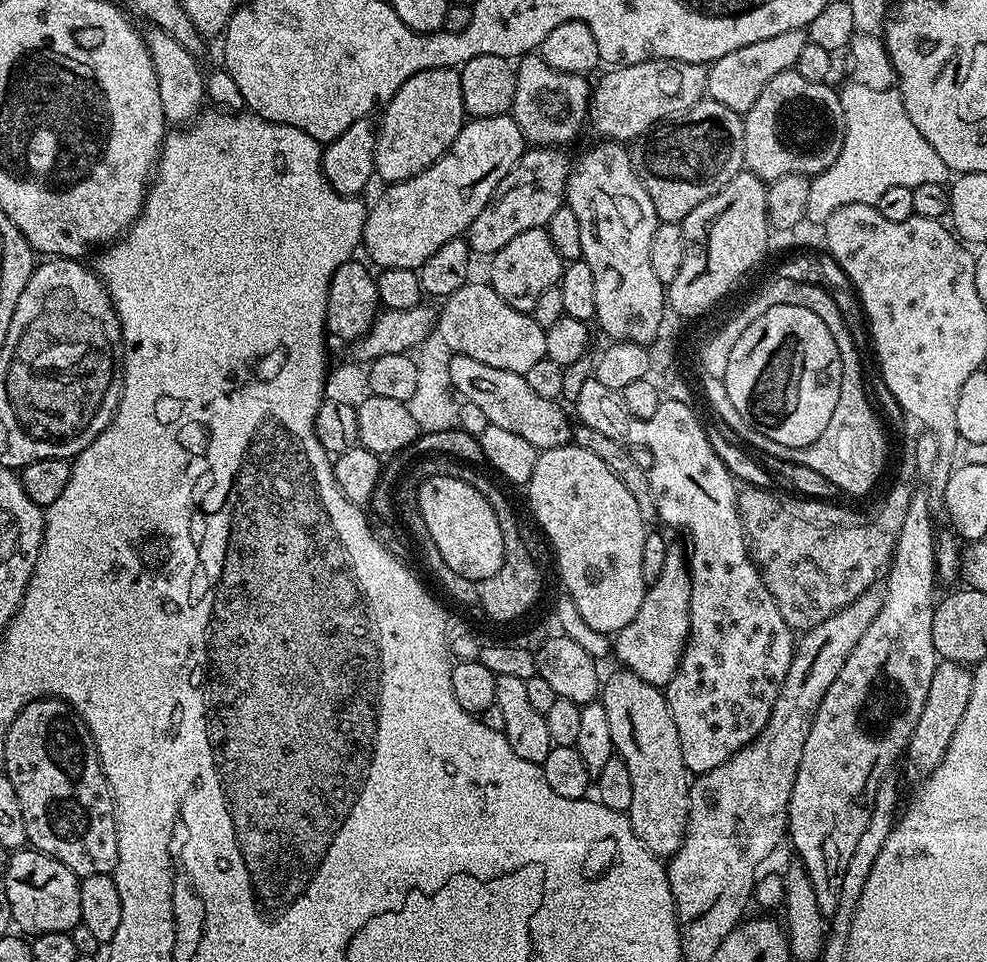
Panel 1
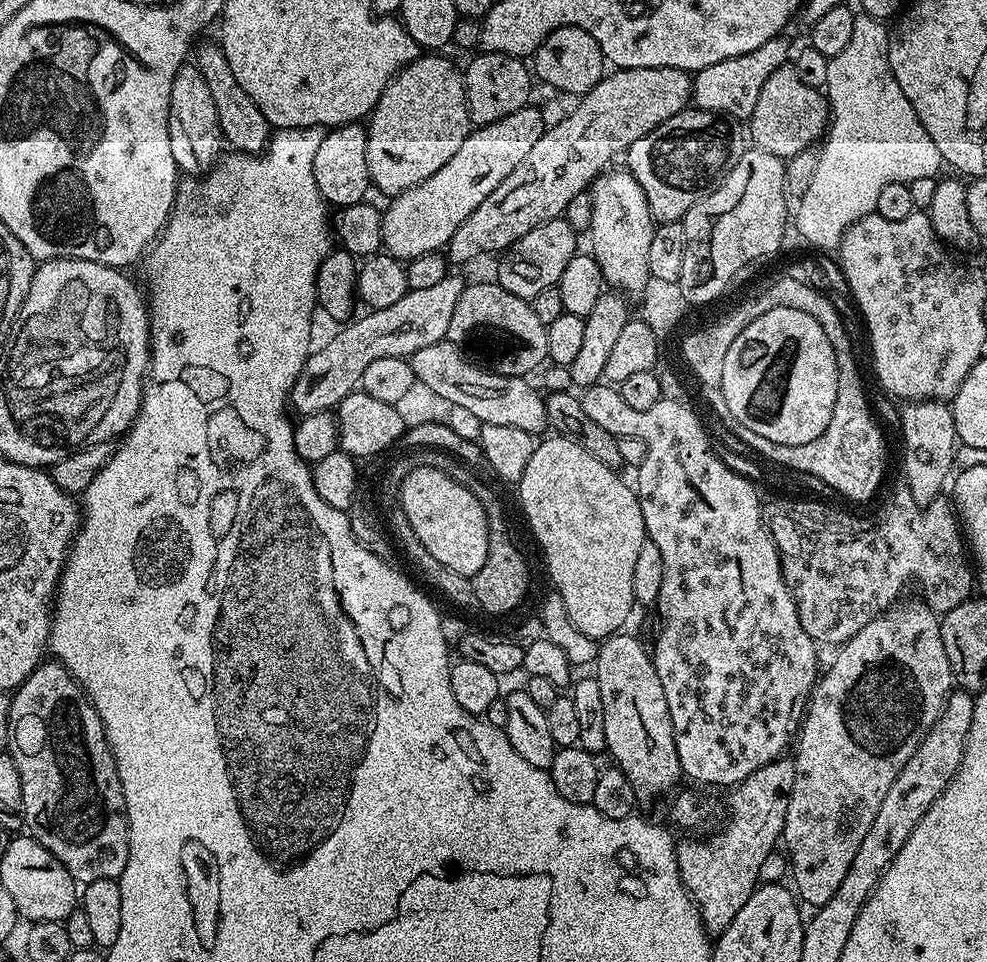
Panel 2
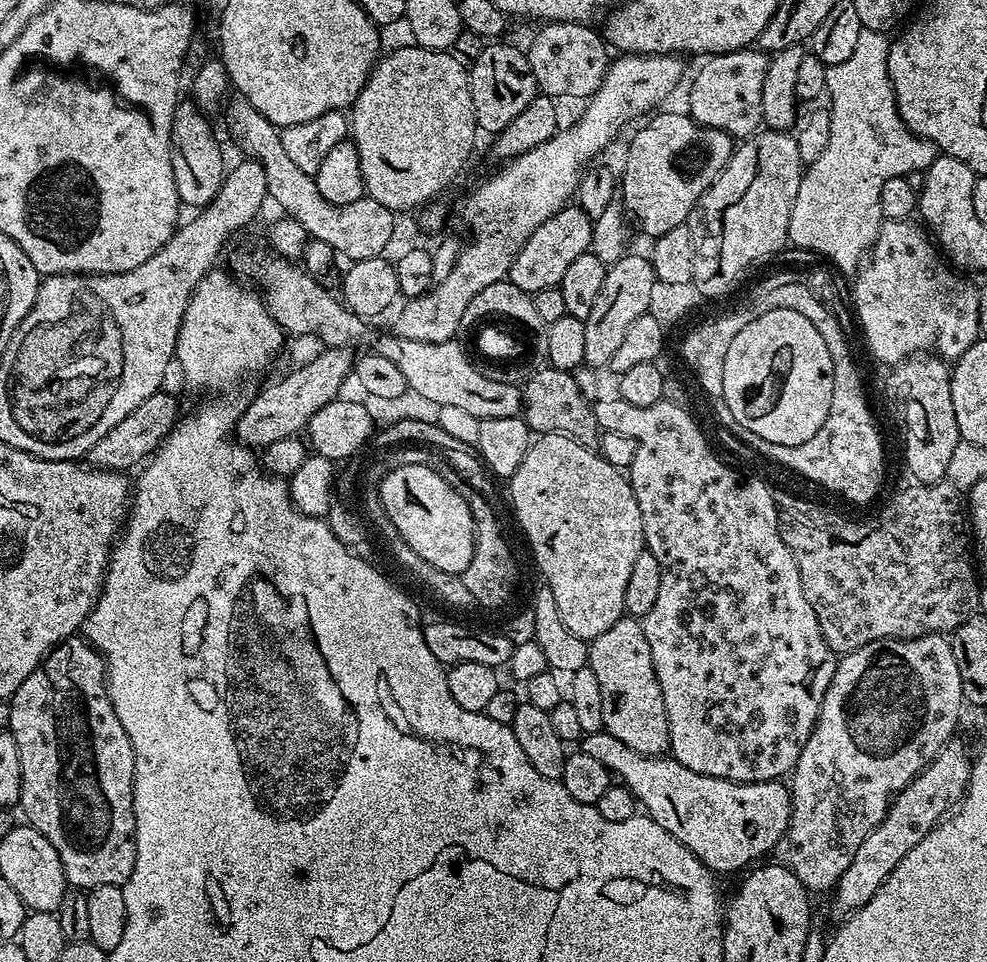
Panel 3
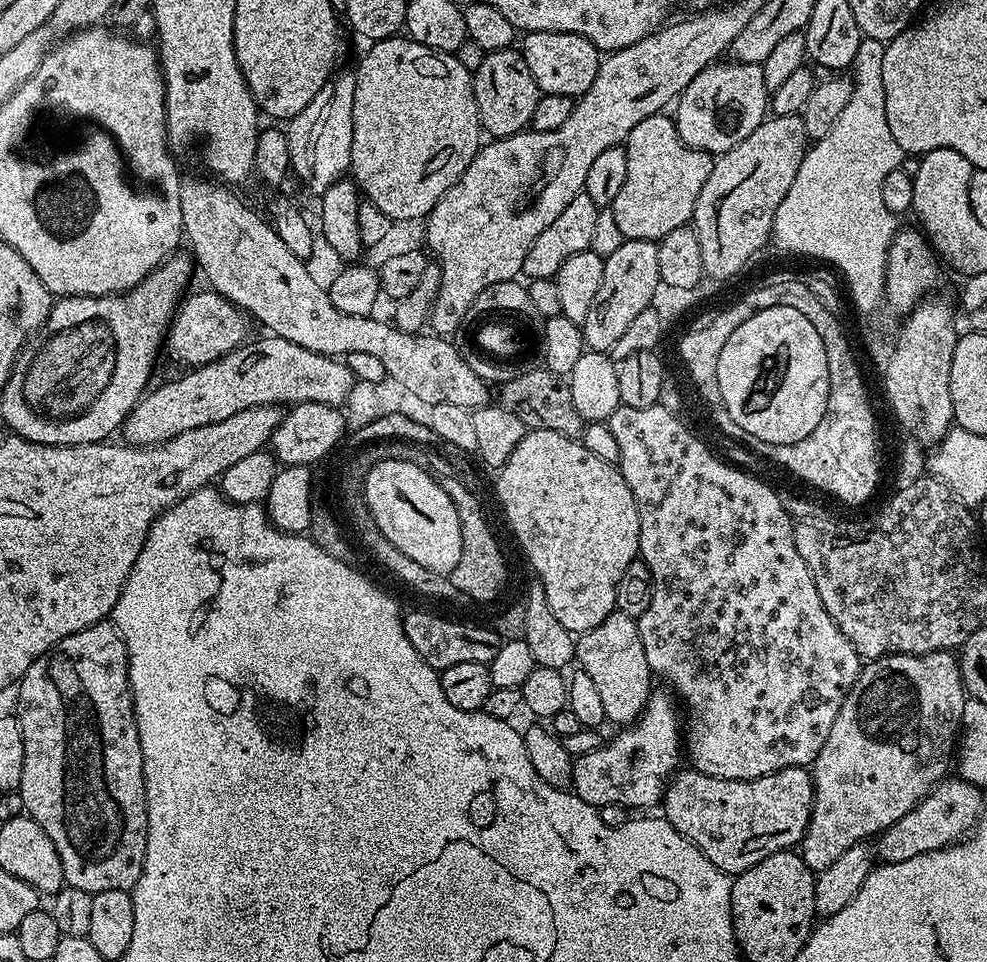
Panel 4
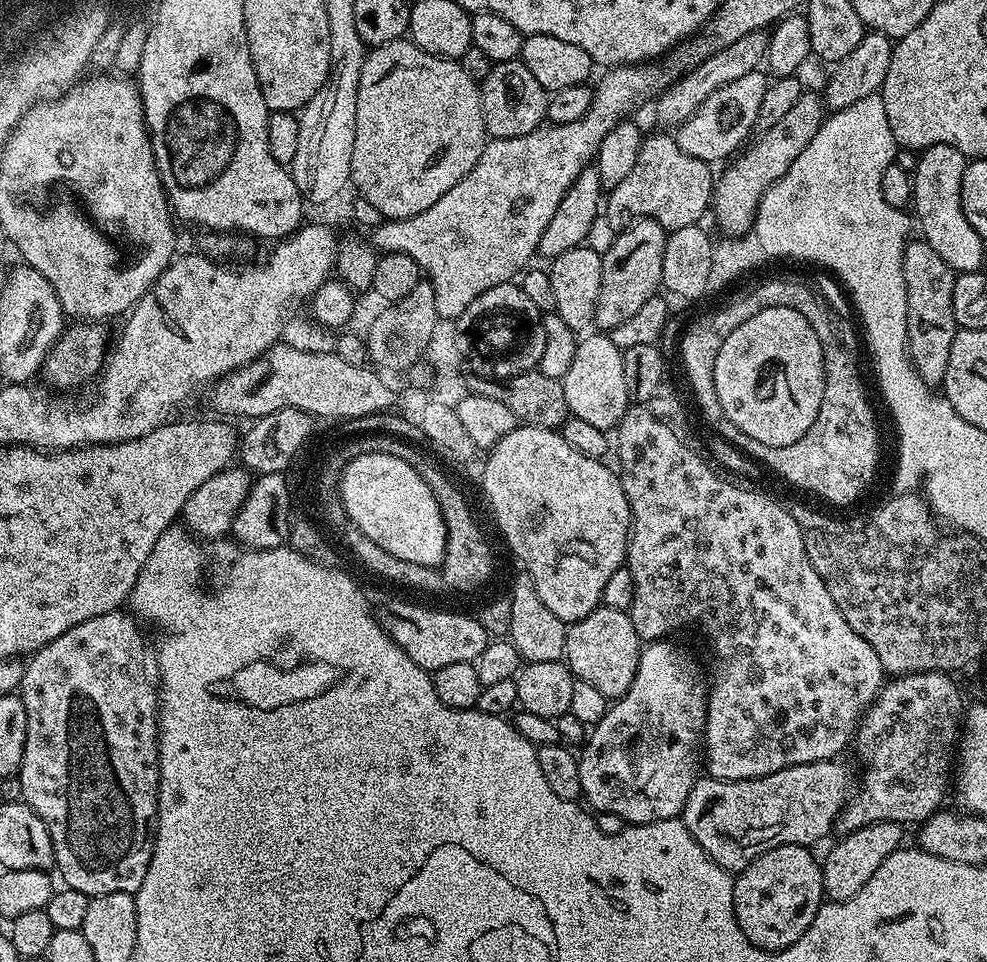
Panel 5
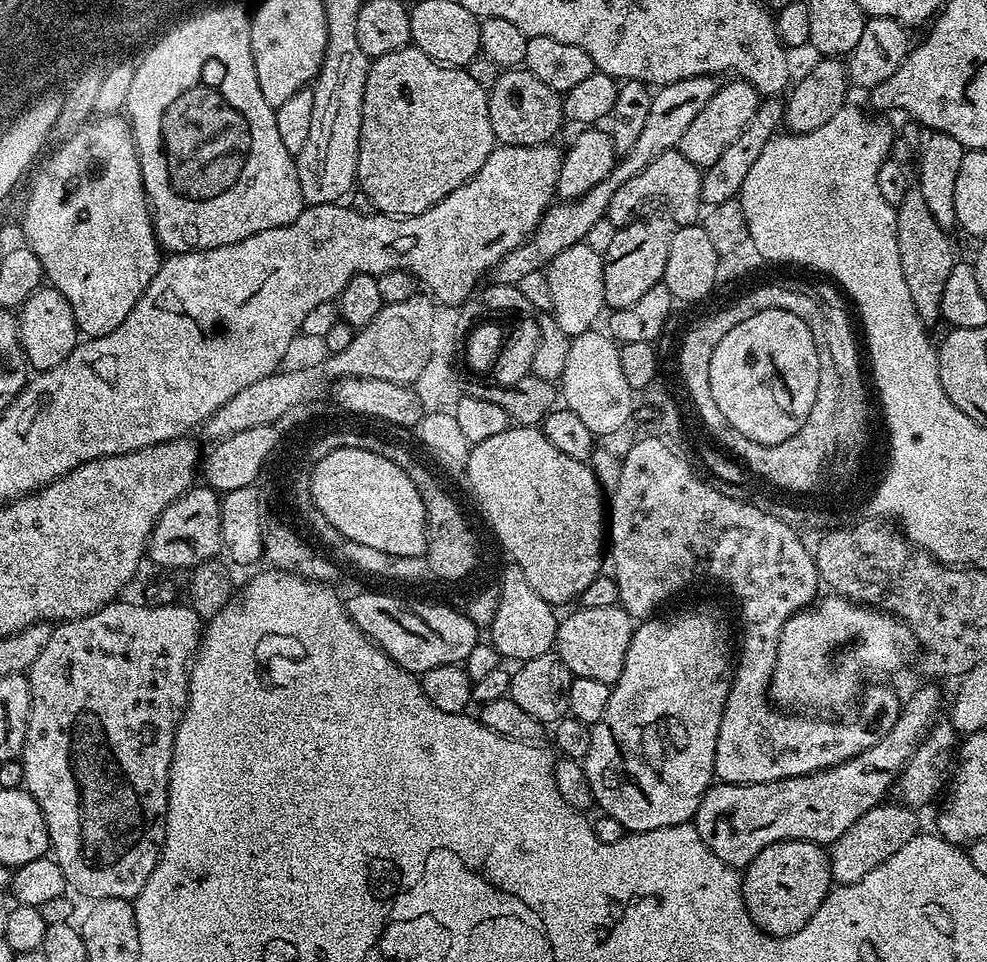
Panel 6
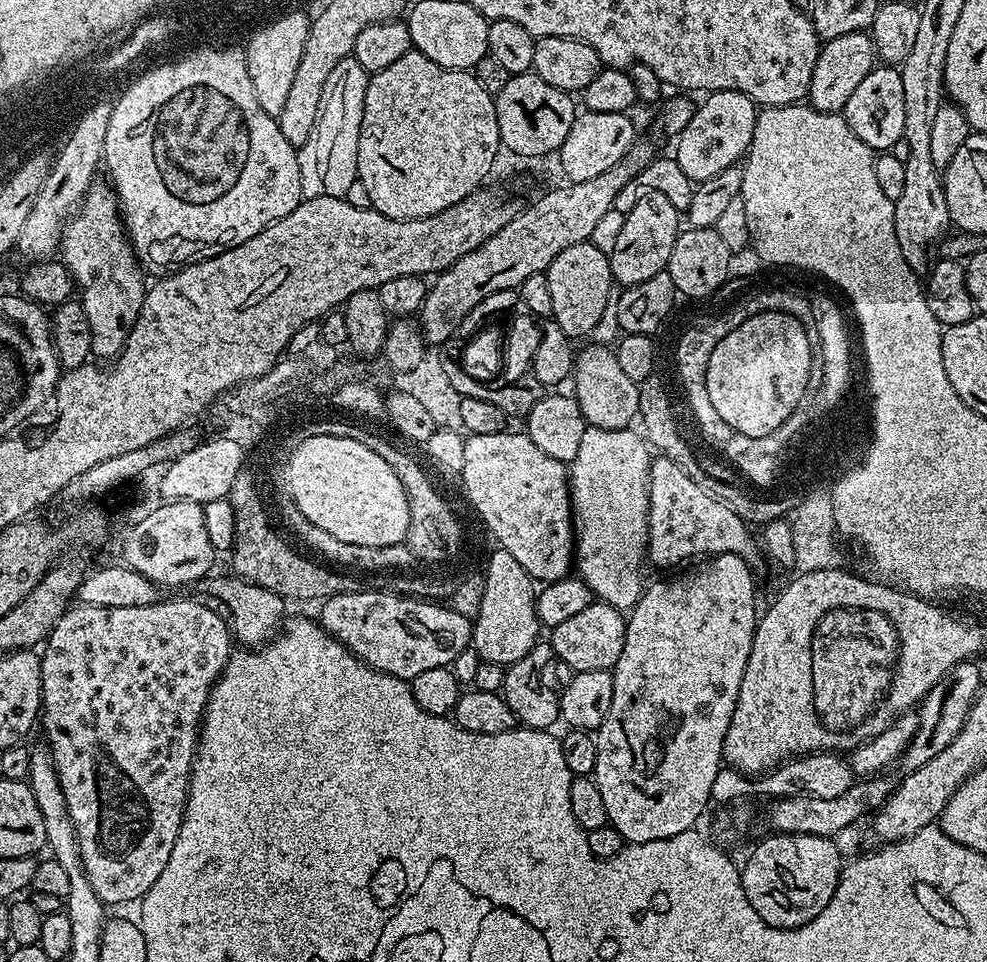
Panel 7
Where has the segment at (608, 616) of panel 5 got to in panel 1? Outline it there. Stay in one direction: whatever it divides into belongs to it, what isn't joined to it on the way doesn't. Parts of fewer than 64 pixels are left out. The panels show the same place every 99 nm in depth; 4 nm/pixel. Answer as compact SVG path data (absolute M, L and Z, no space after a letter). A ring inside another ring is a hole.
M619 670L612 677L605 679L602 684L602 703L606 710L606 722L610 722L610 738L615 755L619 756L622 762L626 762L626 770L630 770L630 783L634 786L634 802L630 802L630 810L627 818L632 824L632 833L644 843L655 856L661 858L671 858L673 854L682 846L684 841L684 831L688 825L688 786L690 783L690 773L688 767L682 762L682 746L678 742L678 726L674 726L674 718L668 709L668 697L659 687L644 682L637 674L627 670Z

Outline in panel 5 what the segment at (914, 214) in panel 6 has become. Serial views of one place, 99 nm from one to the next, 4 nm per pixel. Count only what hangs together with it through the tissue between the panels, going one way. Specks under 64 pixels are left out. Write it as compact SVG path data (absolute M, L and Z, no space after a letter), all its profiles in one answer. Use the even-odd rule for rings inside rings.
M922 238L909 239L904 245L904 281L906 282L906 330L908 331L908 357L912 360L917 374L930 386L941 383L946 374L946 362L950 362L950 346L954 346L957 334L954 318L954 282L957 273Z

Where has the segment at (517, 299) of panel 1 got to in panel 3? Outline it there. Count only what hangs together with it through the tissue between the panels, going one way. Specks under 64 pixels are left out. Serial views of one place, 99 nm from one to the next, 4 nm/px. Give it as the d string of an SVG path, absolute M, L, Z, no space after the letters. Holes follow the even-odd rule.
M565 206L558 210L558 214L546 218L546 222L542 222L542 226L530 234L522 250L518 250L506 277L508 281L518 286L518 290L529 294L547 288L558 288L562 274L566 274L570 262L591 249L592 221L593 217L588 216L579 206Z

